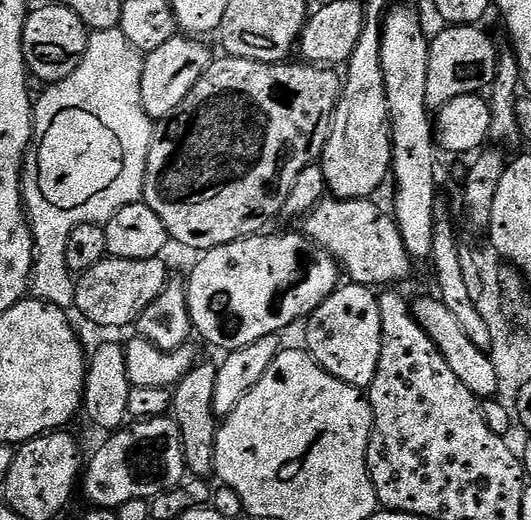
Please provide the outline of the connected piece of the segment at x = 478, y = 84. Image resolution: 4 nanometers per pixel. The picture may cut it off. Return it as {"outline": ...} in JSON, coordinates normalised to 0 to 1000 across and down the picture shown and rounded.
{"outline":[[[844,48],[812,69],[810,133],[802,140],[802,194],[808,208],[838,206],[855,187],[893,183],[925,169],[942,123],[942,98],[934,83],[896,48]]]}

